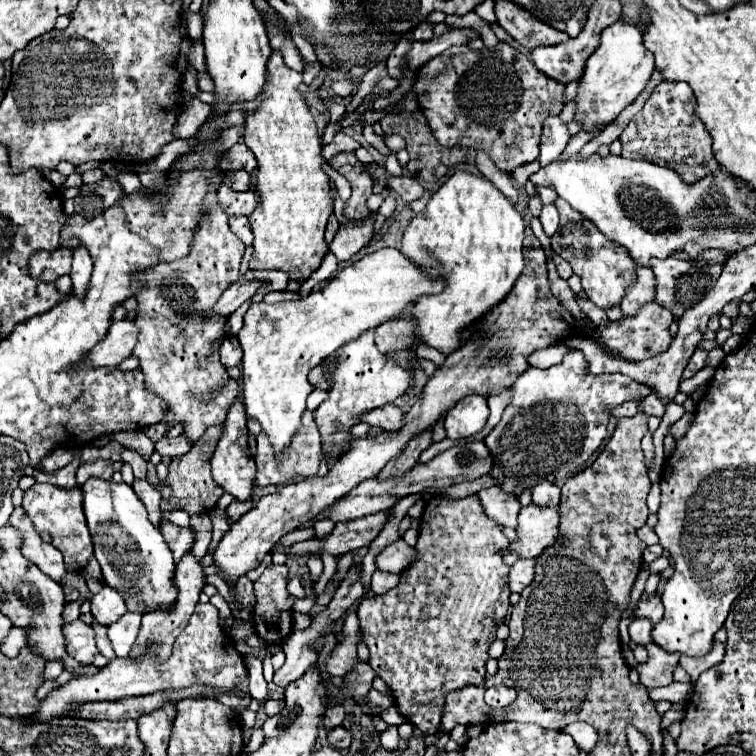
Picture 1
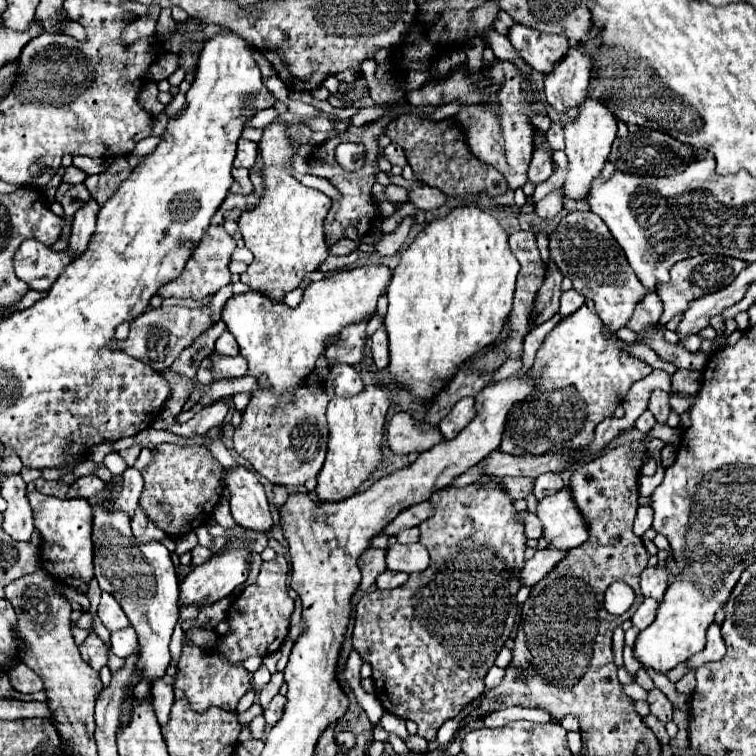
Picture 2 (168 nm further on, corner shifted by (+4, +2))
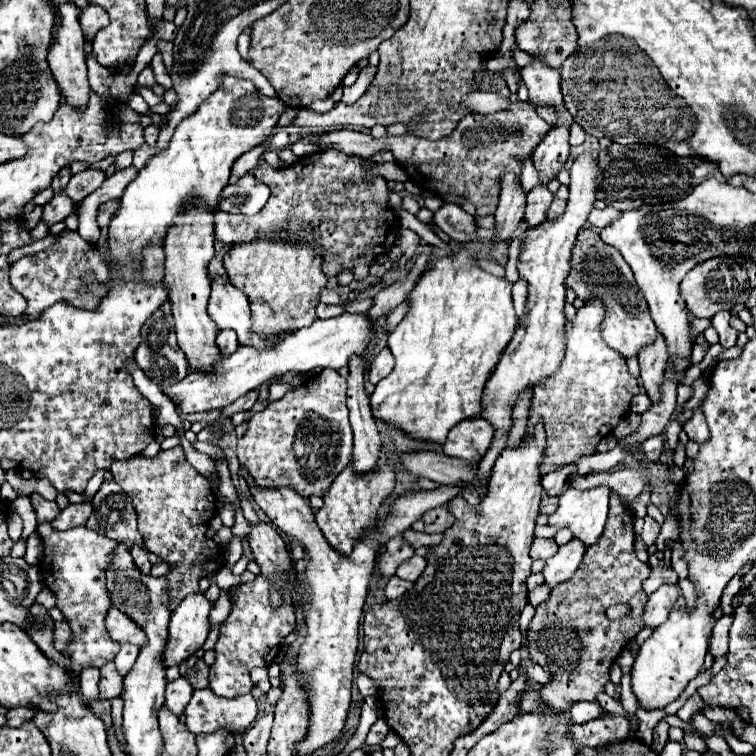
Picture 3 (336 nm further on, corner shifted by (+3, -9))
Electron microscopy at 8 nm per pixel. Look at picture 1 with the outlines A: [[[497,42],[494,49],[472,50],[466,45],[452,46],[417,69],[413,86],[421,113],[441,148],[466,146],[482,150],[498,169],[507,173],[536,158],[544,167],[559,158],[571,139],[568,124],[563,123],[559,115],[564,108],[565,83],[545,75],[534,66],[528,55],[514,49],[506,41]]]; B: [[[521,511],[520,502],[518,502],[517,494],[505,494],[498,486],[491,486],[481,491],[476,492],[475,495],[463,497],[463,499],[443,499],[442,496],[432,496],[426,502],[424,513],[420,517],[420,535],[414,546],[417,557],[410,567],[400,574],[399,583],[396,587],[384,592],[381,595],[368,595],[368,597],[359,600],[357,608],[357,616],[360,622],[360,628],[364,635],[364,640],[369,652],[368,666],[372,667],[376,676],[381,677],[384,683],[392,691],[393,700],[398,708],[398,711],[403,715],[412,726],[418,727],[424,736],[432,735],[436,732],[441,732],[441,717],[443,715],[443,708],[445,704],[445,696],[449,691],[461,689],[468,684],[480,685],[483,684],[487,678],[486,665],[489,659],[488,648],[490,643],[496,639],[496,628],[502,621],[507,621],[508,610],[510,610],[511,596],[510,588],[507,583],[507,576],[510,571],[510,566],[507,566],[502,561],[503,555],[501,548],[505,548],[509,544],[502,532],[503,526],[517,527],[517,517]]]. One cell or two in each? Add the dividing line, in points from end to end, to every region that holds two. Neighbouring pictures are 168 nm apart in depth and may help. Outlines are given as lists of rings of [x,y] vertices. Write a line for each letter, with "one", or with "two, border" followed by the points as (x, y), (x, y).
A: two, border (558, 114), (550, 114), (543, 121), (538, 144), (539, 157)
B: two, border (476, 495), (483, 512), (502, 526)

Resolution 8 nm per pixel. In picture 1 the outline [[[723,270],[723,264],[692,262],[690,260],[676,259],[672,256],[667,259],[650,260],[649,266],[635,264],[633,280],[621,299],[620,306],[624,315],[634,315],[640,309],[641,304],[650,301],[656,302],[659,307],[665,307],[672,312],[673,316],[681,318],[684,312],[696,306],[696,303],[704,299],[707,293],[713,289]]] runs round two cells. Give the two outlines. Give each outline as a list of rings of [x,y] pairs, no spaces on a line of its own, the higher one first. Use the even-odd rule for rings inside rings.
[[[672,256],[667,259],[652,258],[649,263],[653,269],[656,280],[656,293],[654,302],[659,307],[665,307],[672,312],[673,316],[681,318],[684,312],[696,306],[696,303],[704,299],[707,293],[713,289],[723,270],[723,264],[692,262],[690,260],[676,259]]]
[[[635,264],[633,280],[621,299],[620,306],[624,315],[634,315],[641,304],[654,301],[656,293],[656,280],[653,269],[643,264]]]

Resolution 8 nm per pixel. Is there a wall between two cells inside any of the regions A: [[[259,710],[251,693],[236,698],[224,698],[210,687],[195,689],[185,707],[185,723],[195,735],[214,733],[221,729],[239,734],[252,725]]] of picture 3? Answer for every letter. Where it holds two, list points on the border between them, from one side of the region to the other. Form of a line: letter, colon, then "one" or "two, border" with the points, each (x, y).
A: one

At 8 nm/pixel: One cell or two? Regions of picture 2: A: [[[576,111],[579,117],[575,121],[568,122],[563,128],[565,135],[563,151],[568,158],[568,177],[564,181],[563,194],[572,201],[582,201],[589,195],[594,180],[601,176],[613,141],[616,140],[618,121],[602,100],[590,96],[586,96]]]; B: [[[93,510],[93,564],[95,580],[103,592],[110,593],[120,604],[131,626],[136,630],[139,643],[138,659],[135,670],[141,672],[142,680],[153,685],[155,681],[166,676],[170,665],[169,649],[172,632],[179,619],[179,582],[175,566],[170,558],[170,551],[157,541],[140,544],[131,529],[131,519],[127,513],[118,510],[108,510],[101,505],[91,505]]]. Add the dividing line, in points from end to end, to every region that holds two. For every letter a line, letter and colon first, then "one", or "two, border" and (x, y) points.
A: one
B: one

